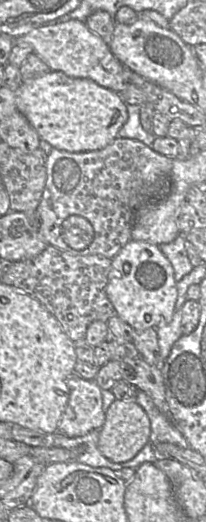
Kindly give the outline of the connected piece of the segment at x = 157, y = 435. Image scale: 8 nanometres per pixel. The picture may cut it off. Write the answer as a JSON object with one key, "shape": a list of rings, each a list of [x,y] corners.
{"shape":[[[138,392],[136,403],[142,407],[150,420],[150,442],[153,445],[170,443],[181,448],[188,448],[188,443],[181,432],[173,425],[169,416],[156,407],[152,399],[144,392]]]}

